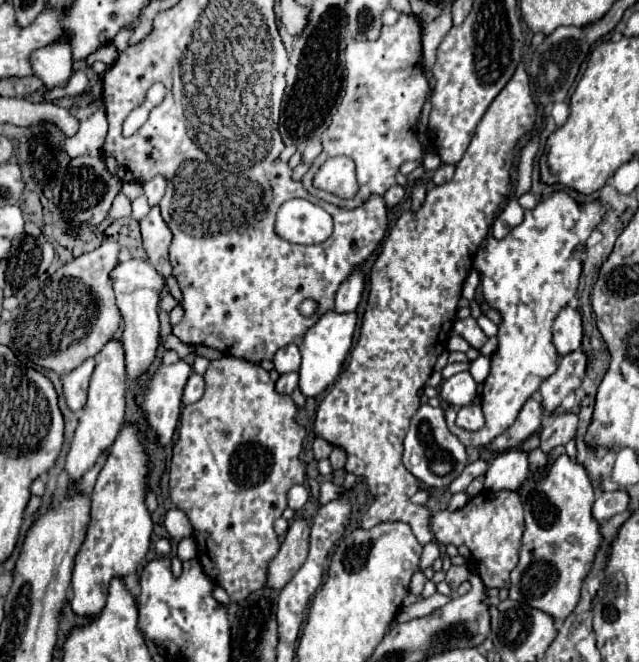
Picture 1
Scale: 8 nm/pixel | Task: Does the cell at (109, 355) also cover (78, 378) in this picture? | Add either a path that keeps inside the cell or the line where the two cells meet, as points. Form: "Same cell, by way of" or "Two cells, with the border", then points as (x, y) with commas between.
Two cells, with the border (78, 415), (83, 410), (83, 407), (86, 405), (86, 400), (88, 397), (88, 388), (90, 385), (90, 378), (92, 377), (96, 365), (95, 358)

